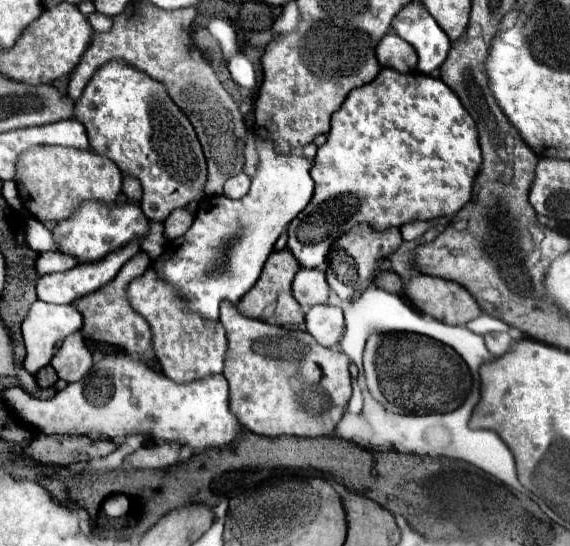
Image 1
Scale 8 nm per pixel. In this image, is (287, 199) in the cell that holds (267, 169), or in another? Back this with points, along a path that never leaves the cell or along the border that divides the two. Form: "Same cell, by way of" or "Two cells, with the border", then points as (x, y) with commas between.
Same cell, by way of (292, 194)

